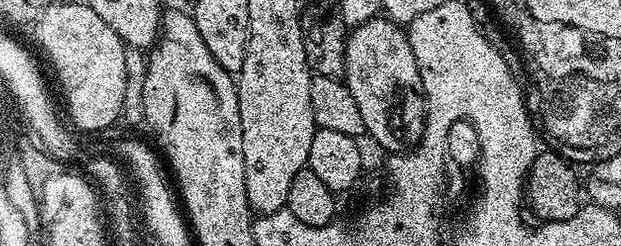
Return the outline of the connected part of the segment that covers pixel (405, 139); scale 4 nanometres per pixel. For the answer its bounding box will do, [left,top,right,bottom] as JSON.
[343,17,427,153]

